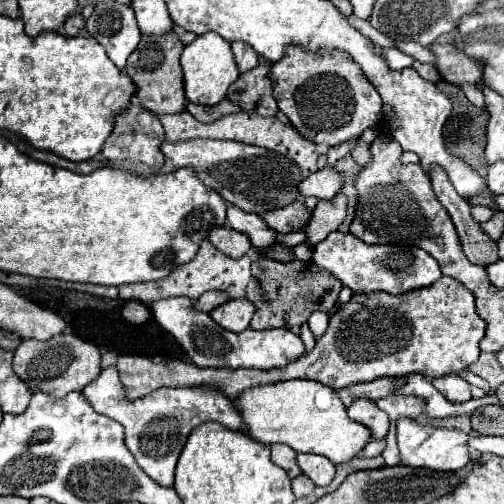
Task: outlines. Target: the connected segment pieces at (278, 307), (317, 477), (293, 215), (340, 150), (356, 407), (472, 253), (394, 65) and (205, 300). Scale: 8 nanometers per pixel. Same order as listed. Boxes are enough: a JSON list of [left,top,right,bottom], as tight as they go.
[[246,257,342,331],[298,455,334,487],[264,199,310,233],[326,137,356,167],[348,399,390,439],[430,167,498,267],[384,47,414,69],[194,291,228,313]]

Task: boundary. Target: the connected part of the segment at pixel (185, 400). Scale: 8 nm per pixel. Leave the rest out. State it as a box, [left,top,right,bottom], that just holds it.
[84,367,242,487]

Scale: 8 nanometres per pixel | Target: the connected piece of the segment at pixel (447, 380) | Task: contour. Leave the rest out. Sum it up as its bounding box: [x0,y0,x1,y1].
[432,375,472,403]

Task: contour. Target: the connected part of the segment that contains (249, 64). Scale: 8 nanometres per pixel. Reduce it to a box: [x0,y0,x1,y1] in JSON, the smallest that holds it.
[232,41,258,73]

